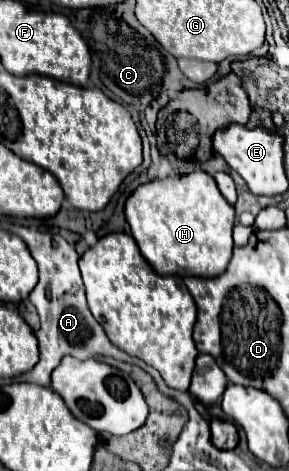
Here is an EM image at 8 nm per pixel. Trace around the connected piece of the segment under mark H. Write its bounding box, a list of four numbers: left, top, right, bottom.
[125,170,235,278]

